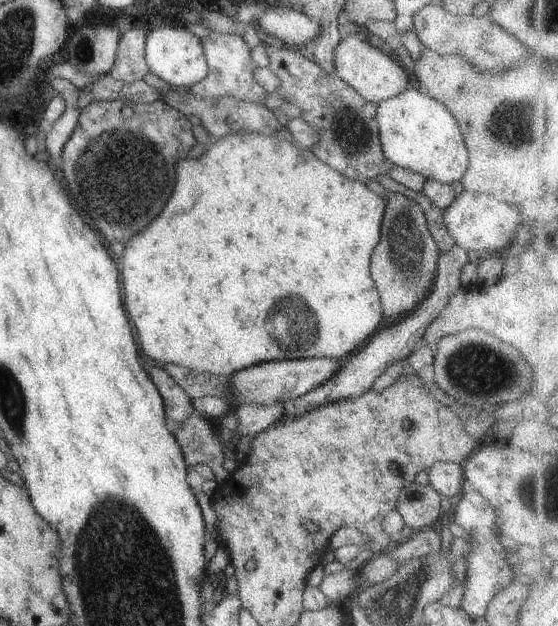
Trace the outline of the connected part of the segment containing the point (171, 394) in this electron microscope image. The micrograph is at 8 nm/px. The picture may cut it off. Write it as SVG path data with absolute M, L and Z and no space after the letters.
M151 366L147 372L163 401L163 410L168 422L183 422L193 409L191 399L173 382L165 370Z

